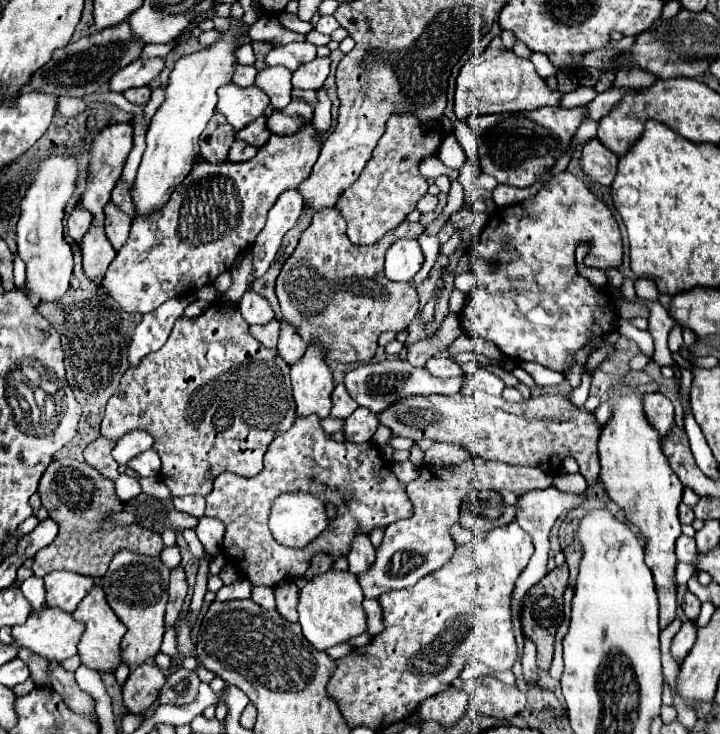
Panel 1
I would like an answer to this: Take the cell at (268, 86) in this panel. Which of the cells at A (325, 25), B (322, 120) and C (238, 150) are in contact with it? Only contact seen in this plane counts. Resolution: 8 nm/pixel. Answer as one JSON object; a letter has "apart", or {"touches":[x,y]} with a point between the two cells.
{"A":"apart","B":"apart","C":"apart"}

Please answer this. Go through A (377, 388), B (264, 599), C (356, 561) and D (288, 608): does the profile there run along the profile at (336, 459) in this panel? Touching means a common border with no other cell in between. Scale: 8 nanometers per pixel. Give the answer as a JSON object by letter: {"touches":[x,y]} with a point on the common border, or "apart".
{"A":"apart","B":{"touches":[263,585]},"C":{"touches":[352,539]},"D":{"touches":[283,581]}}

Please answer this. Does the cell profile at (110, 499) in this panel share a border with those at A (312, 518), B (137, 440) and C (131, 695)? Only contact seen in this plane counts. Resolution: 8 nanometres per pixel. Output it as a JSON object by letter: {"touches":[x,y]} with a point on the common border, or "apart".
{"A":"apart","B":"apart","C":"apart"}

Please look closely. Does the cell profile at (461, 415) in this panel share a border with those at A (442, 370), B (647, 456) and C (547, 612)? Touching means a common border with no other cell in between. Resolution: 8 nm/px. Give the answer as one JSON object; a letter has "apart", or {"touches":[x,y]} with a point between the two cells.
{"A":"apart","B":{"touches":[598,453]},"C":"apart"}

